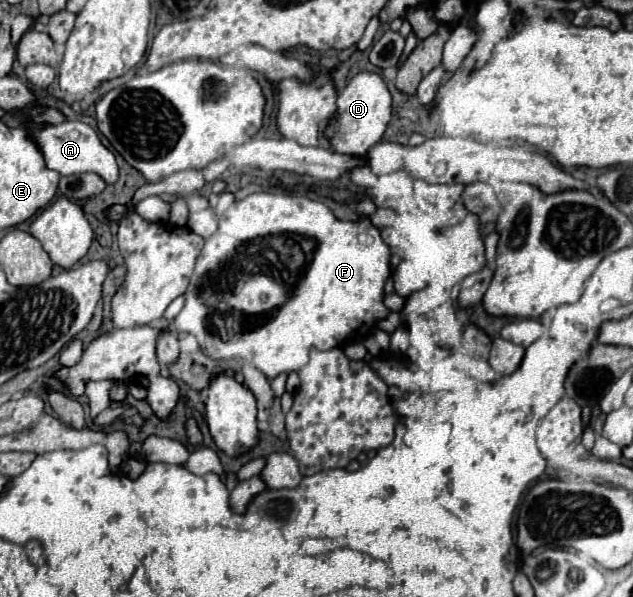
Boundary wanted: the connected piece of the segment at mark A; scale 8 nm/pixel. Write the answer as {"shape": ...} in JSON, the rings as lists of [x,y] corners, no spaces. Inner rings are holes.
{"shape":[[[64,121],[60,125],[48,125],[42,129],[30,131],[30,139],[40,147],[46,167],[58,171],[60,175],[74,173],[98,173],[106,183],[114,183],[118,179],[118,165],[114,155],[100,143],[96,131],[82,121]]]}

